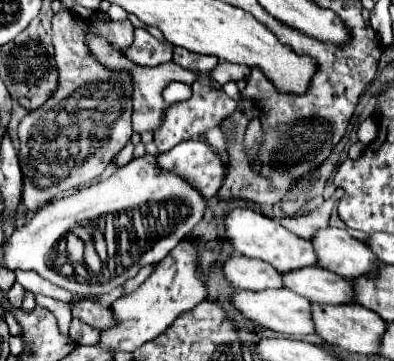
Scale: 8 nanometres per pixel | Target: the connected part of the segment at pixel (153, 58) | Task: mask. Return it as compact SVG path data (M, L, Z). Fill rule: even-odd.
M135 29L135 41L123 53L127 59L131 59L137 65L155 67L155 65L171 61L173 45L157 41L147 29Z

